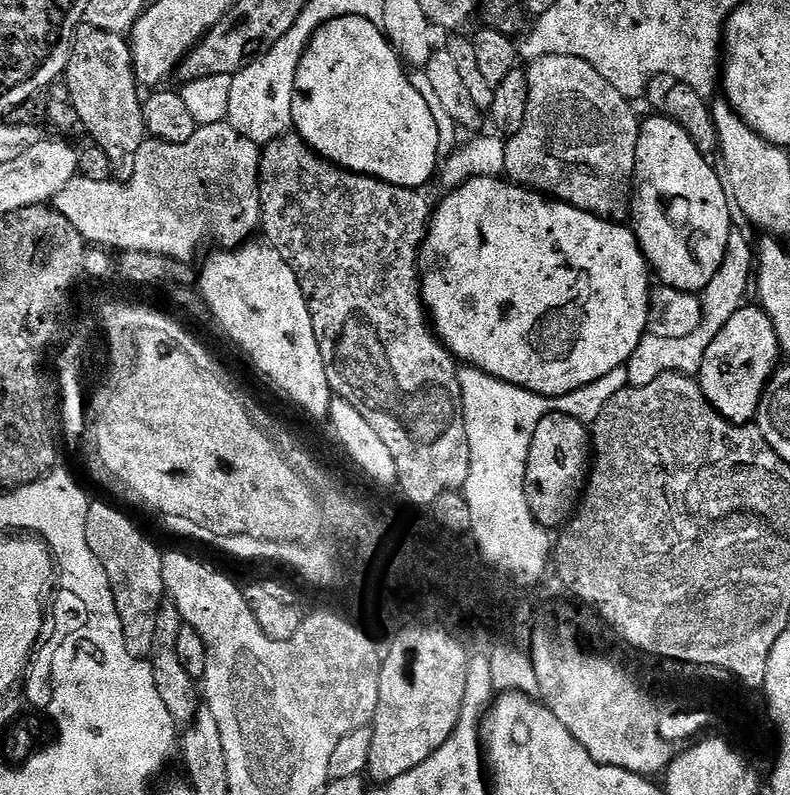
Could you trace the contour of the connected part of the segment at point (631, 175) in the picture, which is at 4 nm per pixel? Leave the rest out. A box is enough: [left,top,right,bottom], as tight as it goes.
[504,56,641,222]

